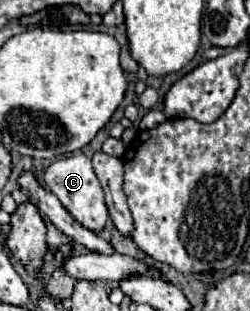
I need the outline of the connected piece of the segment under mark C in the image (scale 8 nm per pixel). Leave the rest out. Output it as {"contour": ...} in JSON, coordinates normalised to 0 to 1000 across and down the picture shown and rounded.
{"contour":[[[296,495],[248,514],[208,521],[184,547],[176,547],[176,585],[192,598],[192,611],[256,656],[256,669],[288,688],[288,701],[304,714],[320,714],[336,733],[368,740],[368,746],[400,746],[424,727],[432,707],[432,669],[416,650],[416,611],[376,559],[368,521],[336,502],[336,495]]]}

